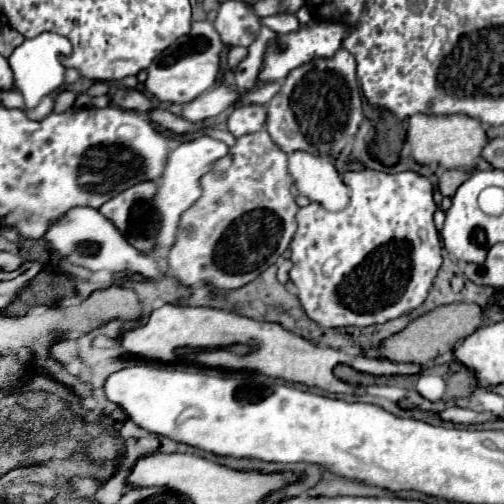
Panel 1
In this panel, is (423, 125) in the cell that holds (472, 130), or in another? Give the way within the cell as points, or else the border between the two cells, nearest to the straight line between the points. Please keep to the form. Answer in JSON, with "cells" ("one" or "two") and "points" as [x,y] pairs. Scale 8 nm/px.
{"cells":"one","points":[[448,129]]}

